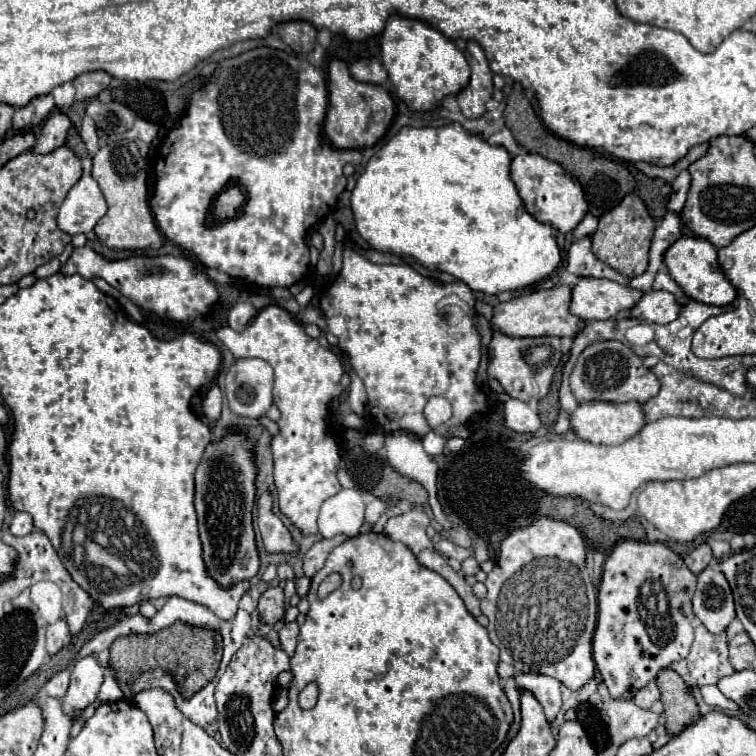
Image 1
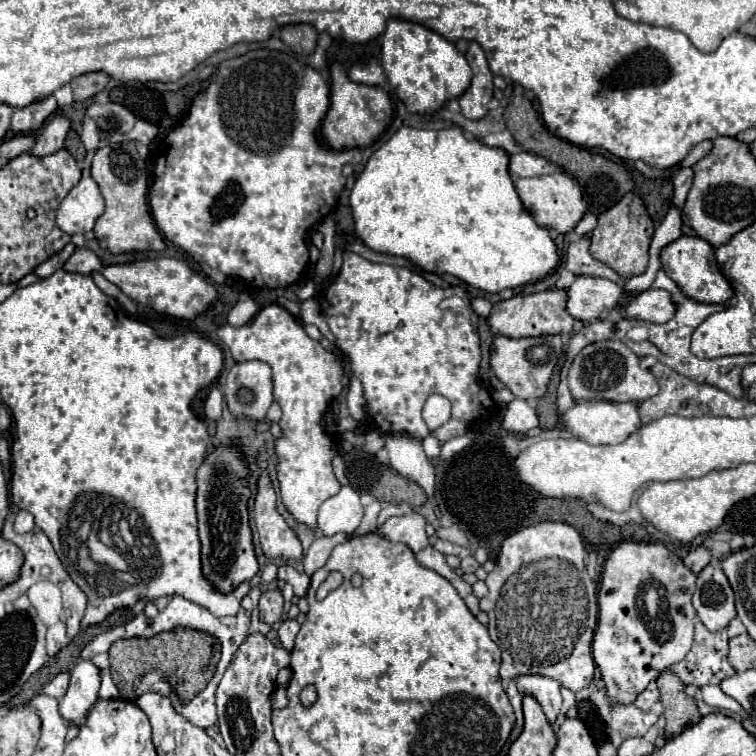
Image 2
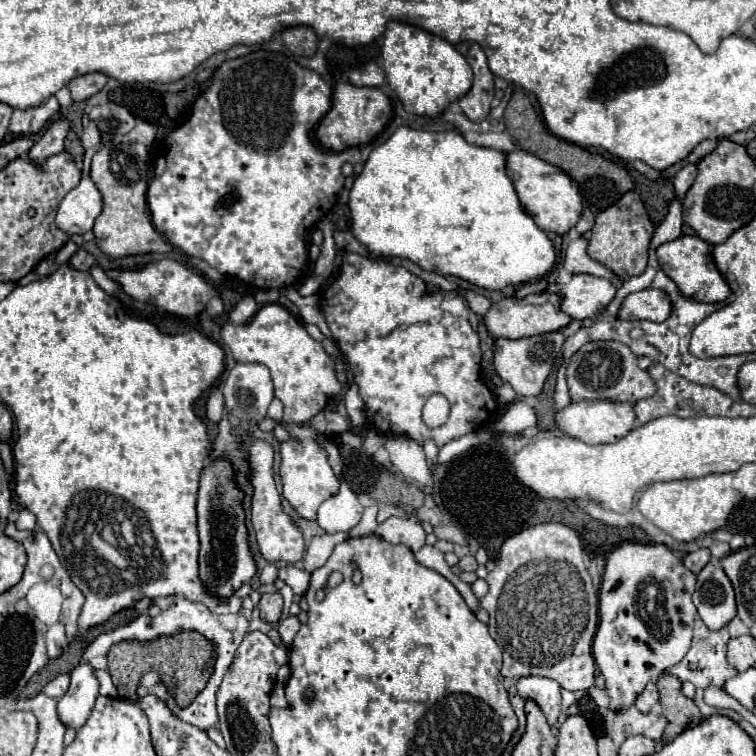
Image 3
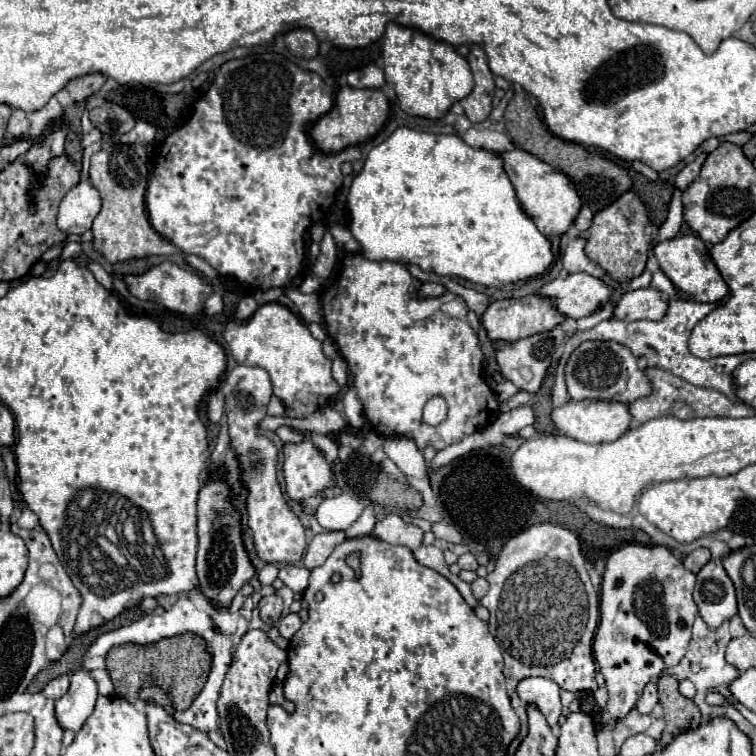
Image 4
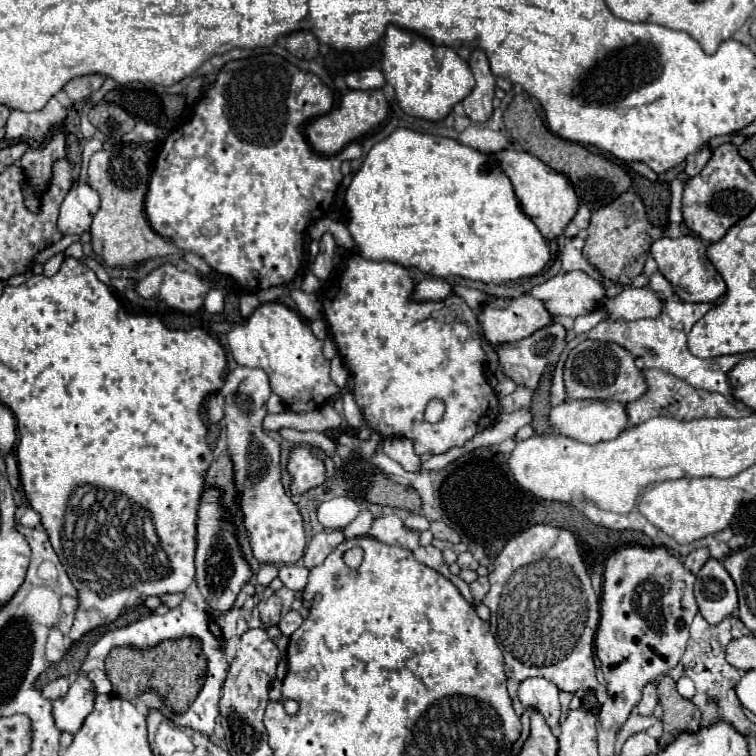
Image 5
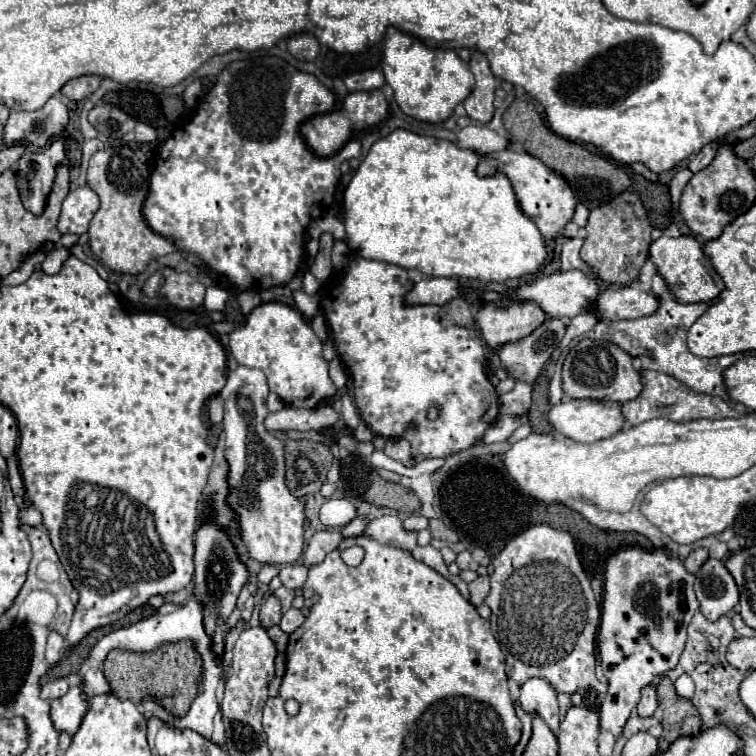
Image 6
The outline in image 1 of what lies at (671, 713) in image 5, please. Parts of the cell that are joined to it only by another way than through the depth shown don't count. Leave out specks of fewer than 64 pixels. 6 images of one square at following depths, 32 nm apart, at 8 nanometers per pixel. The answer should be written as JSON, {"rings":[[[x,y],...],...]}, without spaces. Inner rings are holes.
{"rings":[[[664,668],[656,684],[662,692],[662,704],[664,704],[664,716],[666,716],[666,730],[668,734],[678,734],[686,726],[694,724],[700,718],[696,700],[692,694],[688,694],[688,686],[684,680],[670,668]]]}

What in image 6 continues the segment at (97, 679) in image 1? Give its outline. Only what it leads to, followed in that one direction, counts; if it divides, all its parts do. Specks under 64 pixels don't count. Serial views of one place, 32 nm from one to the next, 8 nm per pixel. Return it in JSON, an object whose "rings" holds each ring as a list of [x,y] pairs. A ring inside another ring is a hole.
{"rings":[[[82,684],[72,686],[62,698],[56,698],[50,702],[50,718],[58,732],[66,732],[70,736],[76,734],[88,710],[88,704],[80,694],[82,694]]]}

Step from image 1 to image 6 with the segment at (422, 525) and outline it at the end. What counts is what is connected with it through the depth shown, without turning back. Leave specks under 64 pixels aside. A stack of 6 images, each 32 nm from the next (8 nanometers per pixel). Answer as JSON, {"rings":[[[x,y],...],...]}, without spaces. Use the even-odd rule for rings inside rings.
{"rings":[[[396,514],[370,520],[364,534],[378,540],[380,544],[388,544],[394,548],[402,548],[402,550],[416,548],[416,532],[406,532],[402,520]]]}

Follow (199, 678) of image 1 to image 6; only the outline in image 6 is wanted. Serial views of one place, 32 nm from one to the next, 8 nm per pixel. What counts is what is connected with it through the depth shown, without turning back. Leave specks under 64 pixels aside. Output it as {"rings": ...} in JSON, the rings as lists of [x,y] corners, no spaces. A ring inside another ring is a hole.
{"rings":[[[184,640],[164,644],[156,652],[136,654],[126,650],[112,650],[104,662],[104,676],[110,684],[110,694],[120,700],[132,700],[136,706],[144,696],[152,696],[172,716],[184,716],[198,694],[198,678],[202,678],[202,662],[194,644]]]}

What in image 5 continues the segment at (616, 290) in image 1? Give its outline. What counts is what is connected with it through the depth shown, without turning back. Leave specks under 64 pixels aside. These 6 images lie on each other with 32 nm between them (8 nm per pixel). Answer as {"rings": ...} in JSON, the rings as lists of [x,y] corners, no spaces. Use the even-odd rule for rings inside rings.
{"rings":[[[574,270],[556,274],[532,286],[526,294],[544,302],[544,308],[556,318],[560,316],[576,318],[592,312],[604,298],[606,290],[598,280],[590,278],[580,270]]]}

